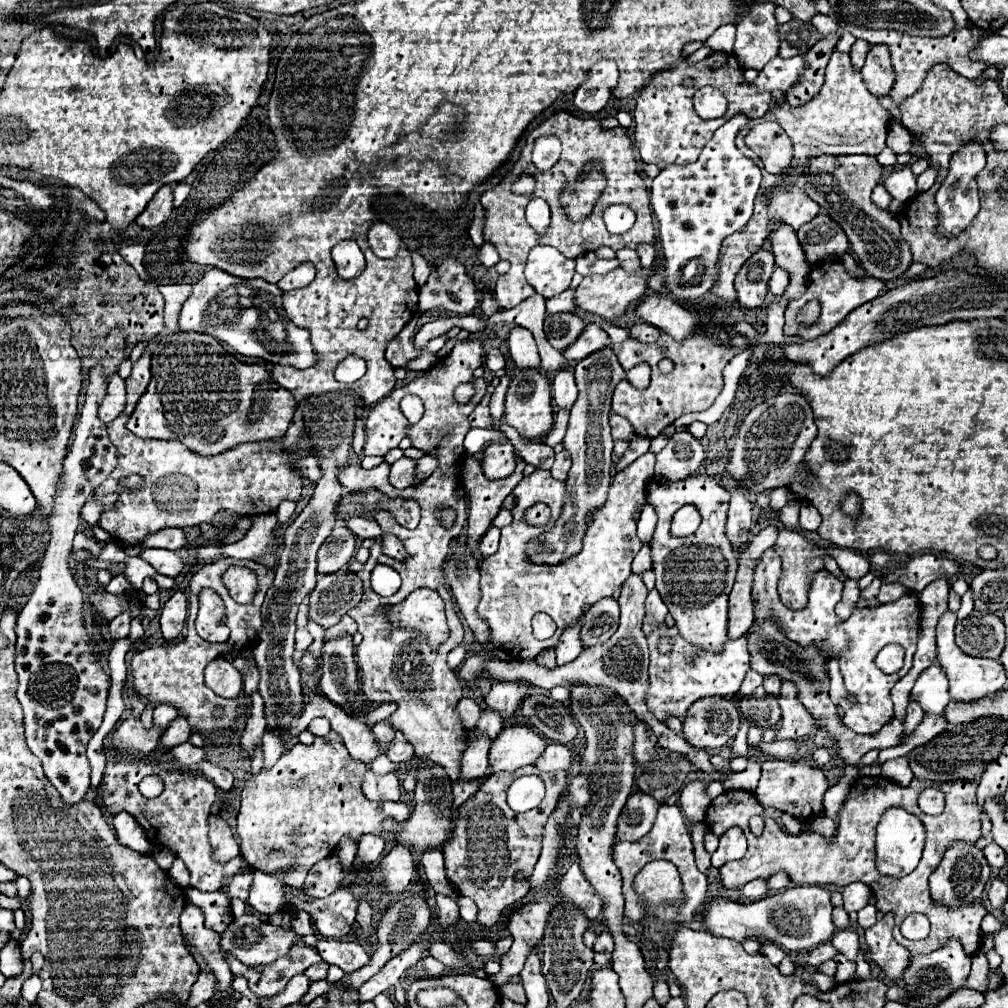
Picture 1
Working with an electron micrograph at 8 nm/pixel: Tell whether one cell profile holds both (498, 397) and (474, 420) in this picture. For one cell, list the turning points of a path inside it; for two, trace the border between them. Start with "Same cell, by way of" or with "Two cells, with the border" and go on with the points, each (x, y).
Two cells, with the border (490, 396), (490, 417), (491, 420), (494, 420), (494, 424)

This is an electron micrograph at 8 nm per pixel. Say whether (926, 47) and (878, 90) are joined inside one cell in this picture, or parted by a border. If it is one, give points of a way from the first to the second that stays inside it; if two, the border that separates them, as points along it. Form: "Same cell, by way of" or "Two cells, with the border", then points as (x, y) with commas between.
Two cells, with the border (870, 45), (881, 43), (886, 44), (886, 47), (890, 48), (892, 65), (896, 74), (896, 78), (893, 87), (889, 92), (889, 95)

